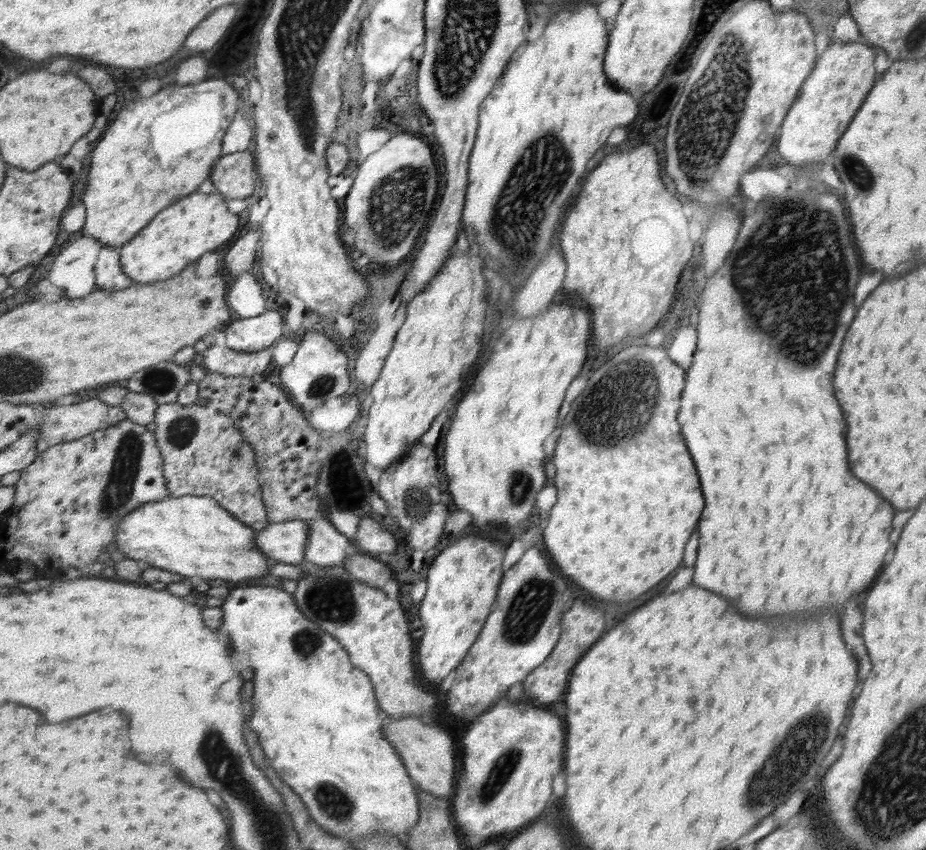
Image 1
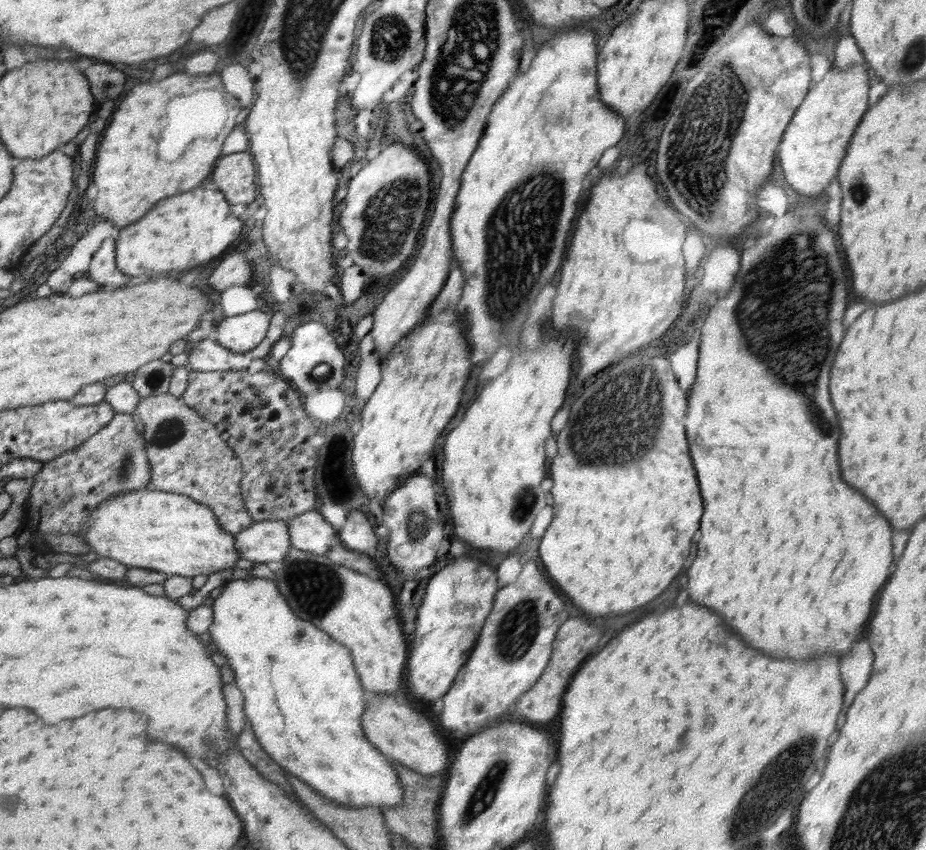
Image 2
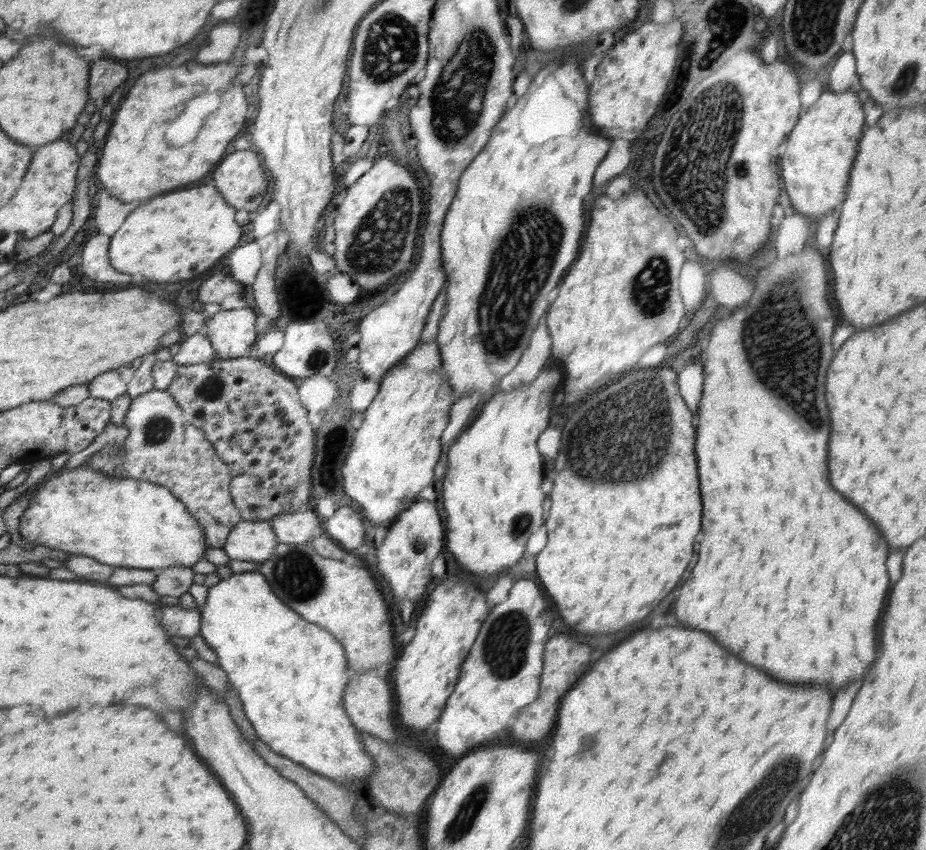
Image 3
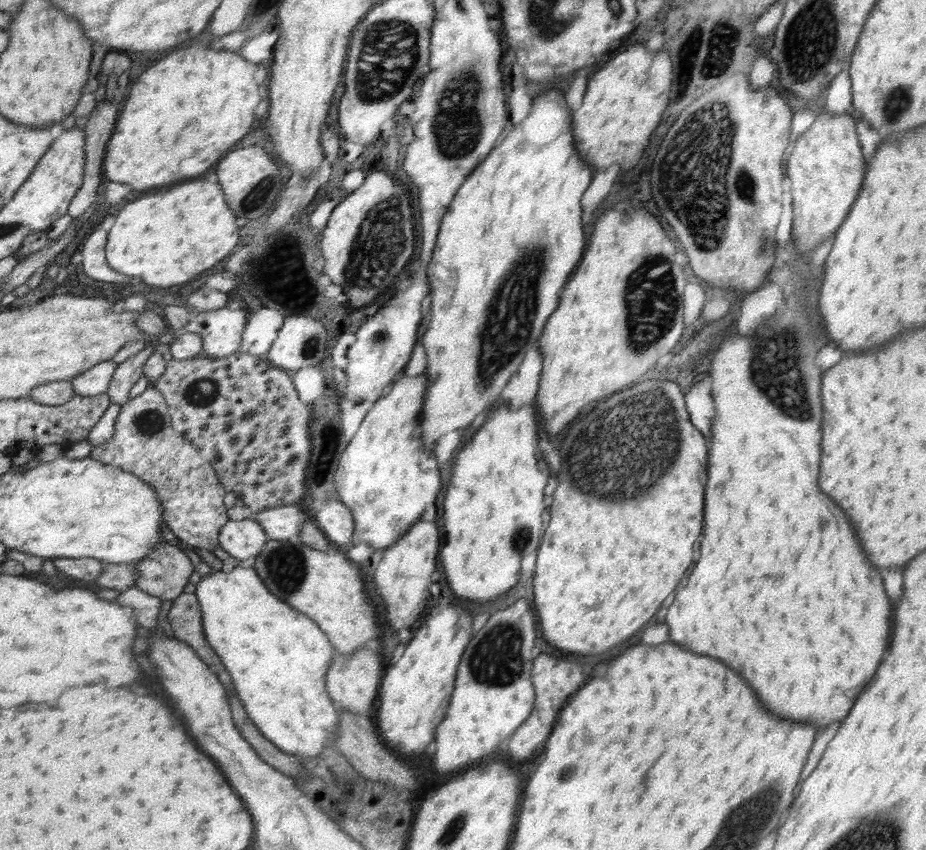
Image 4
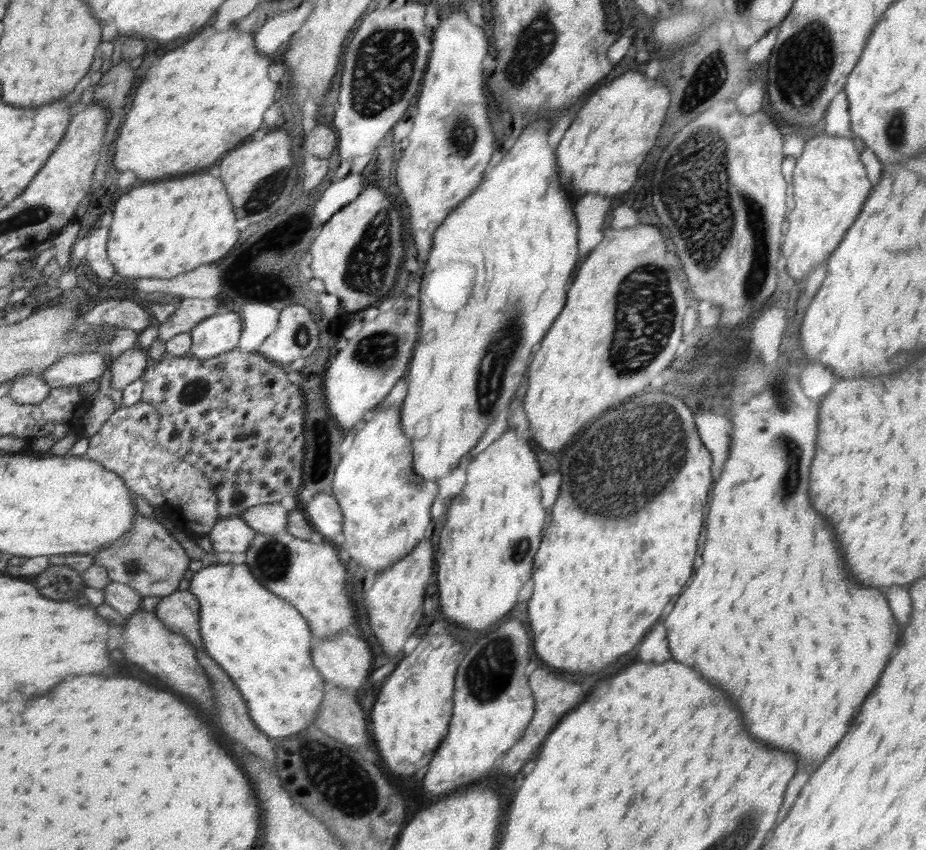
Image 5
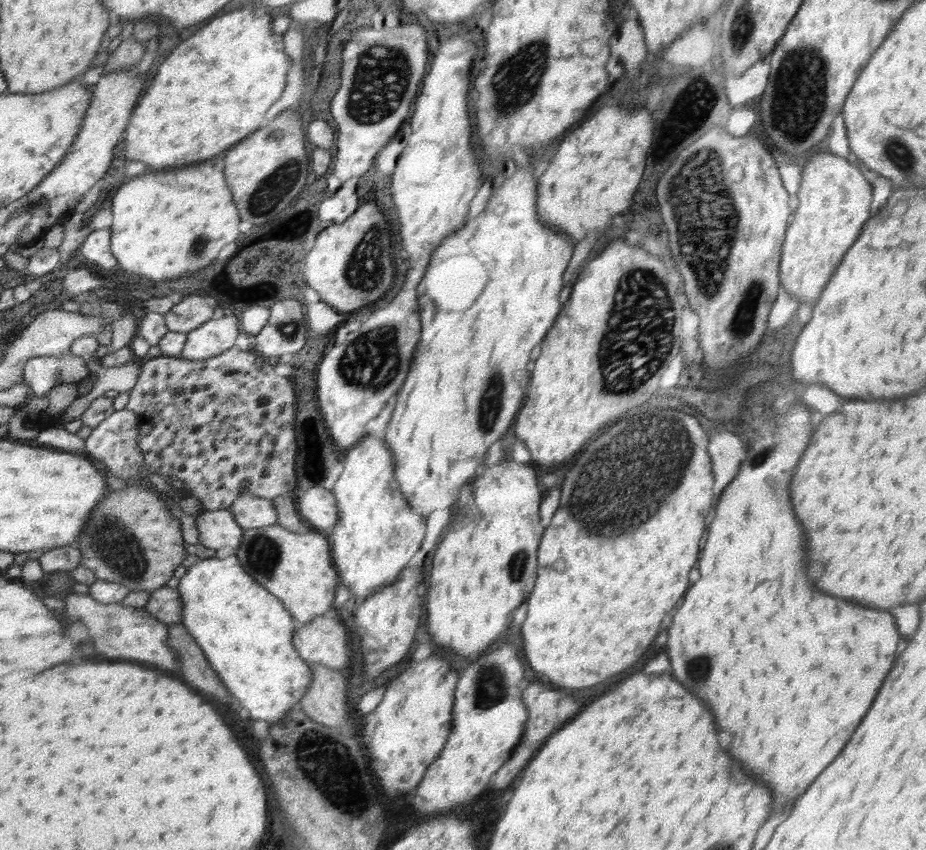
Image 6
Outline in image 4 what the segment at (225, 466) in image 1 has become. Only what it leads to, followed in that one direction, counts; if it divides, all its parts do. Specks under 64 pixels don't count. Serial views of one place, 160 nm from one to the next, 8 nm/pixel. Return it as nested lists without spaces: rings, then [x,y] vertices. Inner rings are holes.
[[[149,386],[142,394],[132,396],[126,404],[123,404],[116,419],[112,439],[93,448],[89,456],[99,459],[103,463],[117,466],[123,471],[130,471],[149,483],[162,502],[167,527],[180,541],[192,547],[205,548],[209,551],[220,546],[220,541],[218,541],[220,532],[230,522],[224,505],[224,487],[216,478],[211,464],[201,458],[194,445],[180,431],[174,429],[170,420],[169,406],[159,390]]]

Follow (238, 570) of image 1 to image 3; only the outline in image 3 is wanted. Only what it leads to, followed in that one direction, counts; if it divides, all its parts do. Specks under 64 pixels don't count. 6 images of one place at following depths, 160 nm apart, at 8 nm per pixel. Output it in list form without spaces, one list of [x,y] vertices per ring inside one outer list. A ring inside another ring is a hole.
[[[78,466],[72,469],[60,469],[59,471],[51,470],[48,474],[54,472],[53,477],[50,477],[47,482],[40,483],[34,494],[34,498],[30,500],[28,508],[24,510],[22,517],[20,518],[20,524],[18,524],[18,534],[24,539],[33,542],[36,545],[48,546],[52,550],[63,550],[72,555],[90,556],[96,561],[102,564],[108,564],[110,566],[117,567],[132,567],[141,569],[168,569],[169,566],[183,566],[192,567],[197,562],[206,560],[205,550],[209,548],[206,543],[204,527],[198,523],[198,520],[194,519],[194,516],[189,513],[188,508],[182,503],[182,500],[178,499],[172,492],[168,491],[165,486],[160,486],[148,481],[134,480],[129,476],[126,479],[119,481],[107,477],[103,472],[97,471],[92,467]]]

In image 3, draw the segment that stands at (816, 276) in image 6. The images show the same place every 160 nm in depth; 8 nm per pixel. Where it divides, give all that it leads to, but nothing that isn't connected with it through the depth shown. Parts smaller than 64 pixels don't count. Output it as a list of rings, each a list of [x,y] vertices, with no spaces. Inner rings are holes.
[[[858,90],[824,91],[809,109],[802,112],[785,142],[780,158],[782,180],[792,206],[798,212],[810,215],[812,221],[820,221],[820,217],[834,210],[846,198],[844,192],[850,170],[866,128],[863,101]]]

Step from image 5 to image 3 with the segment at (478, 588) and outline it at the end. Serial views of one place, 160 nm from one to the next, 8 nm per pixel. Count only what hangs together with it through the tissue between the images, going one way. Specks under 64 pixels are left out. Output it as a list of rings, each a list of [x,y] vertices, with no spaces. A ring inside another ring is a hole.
[[[549,361],[538,378],[521,384],[510,392],[498,391],[482,408],[482,412],[470,428],[465,428],[455,439],[448,453],[448,474],[444,486],[444,510],[446,510],[445,550],[450,552],[460,570],[493,580],[517,564],[525,553],[528,538],[544,524],[544,500],[541,490],[544,476],[543,454],[537,447],[538,437],[548,428],[552,412],[552,398],[564,378],[561,364]]]

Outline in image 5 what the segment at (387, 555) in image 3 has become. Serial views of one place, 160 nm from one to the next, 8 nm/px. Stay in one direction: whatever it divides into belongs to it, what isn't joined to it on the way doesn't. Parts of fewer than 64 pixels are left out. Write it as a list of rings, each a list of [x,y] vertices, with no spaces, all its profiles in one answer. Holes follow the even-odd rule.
[[[423,537],[402,561],[378,572],[374,585],[365,592],[364,606],[368,612],[368,624],[386,656],[398,654],[403,649],[404,642],[421,624],[425,590],[432,576],[434,558],[431,537]]]

